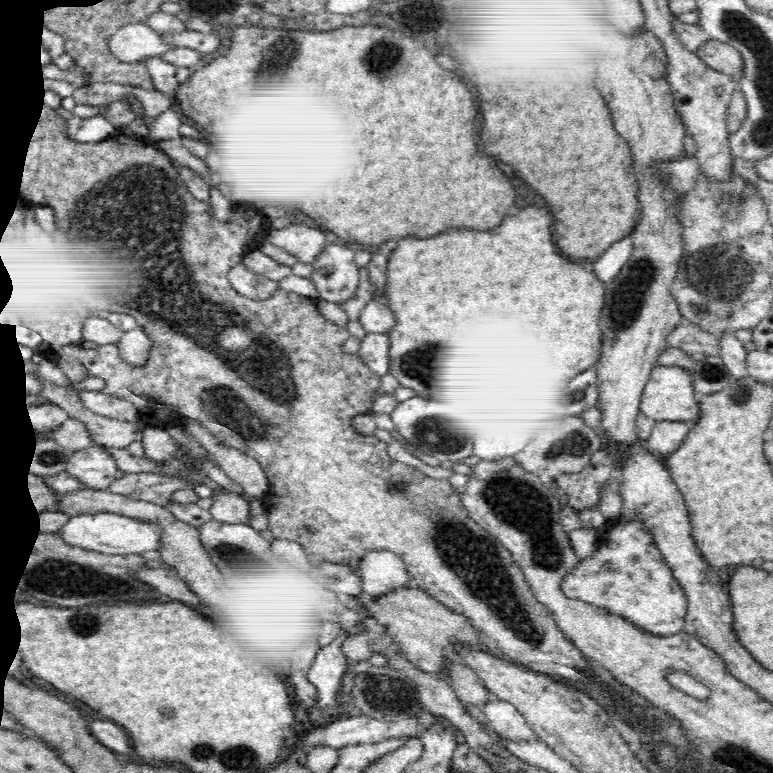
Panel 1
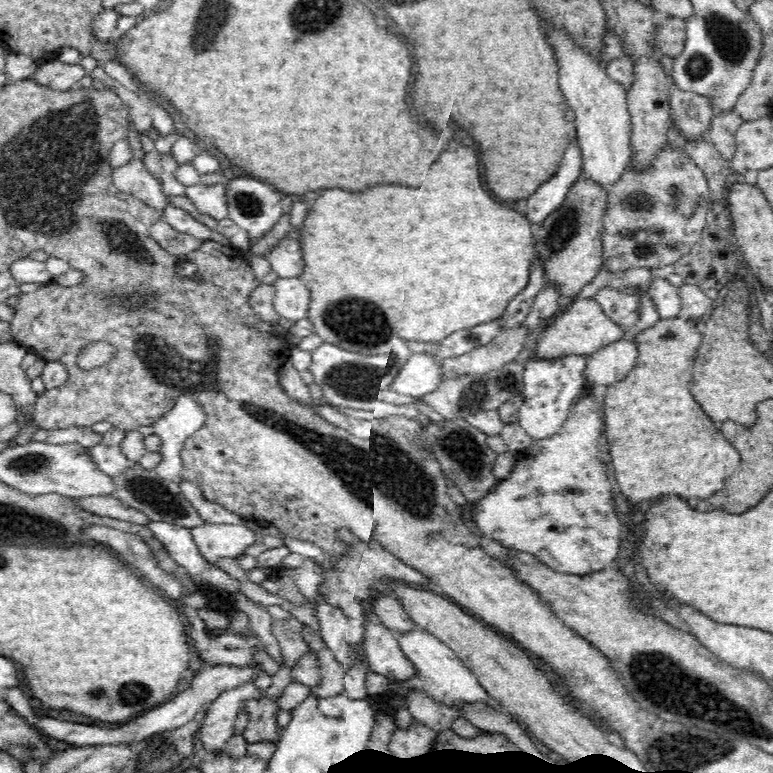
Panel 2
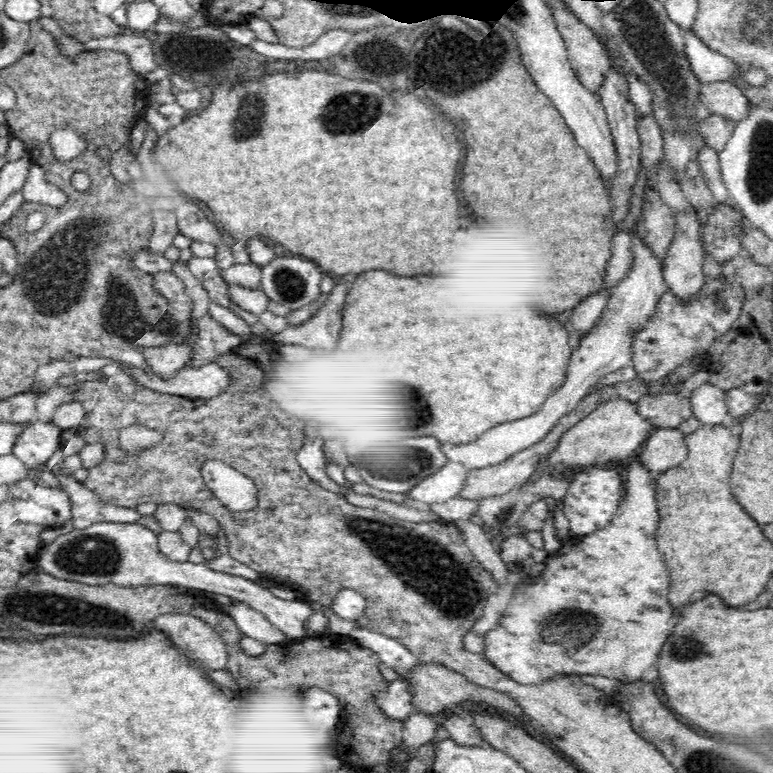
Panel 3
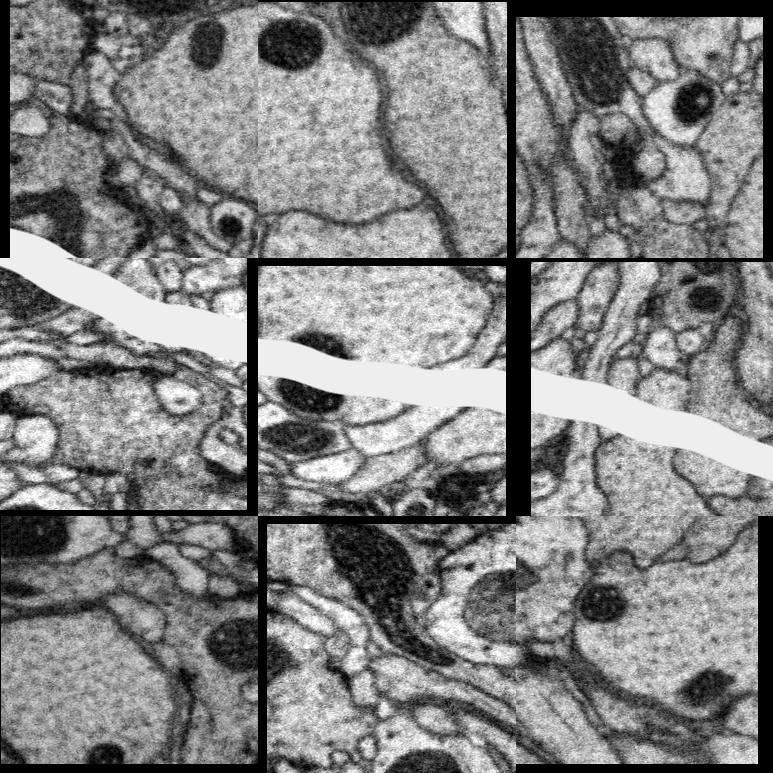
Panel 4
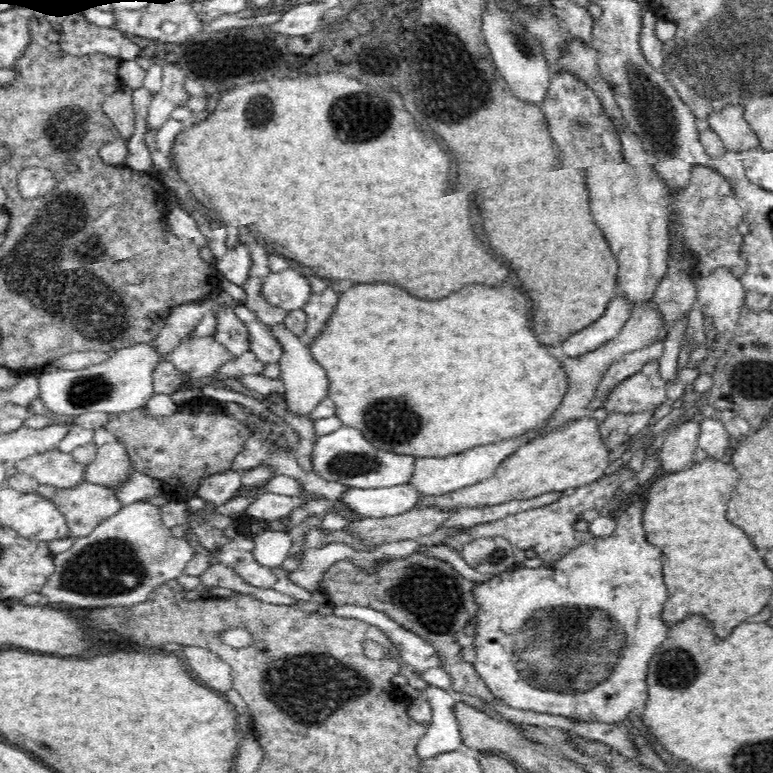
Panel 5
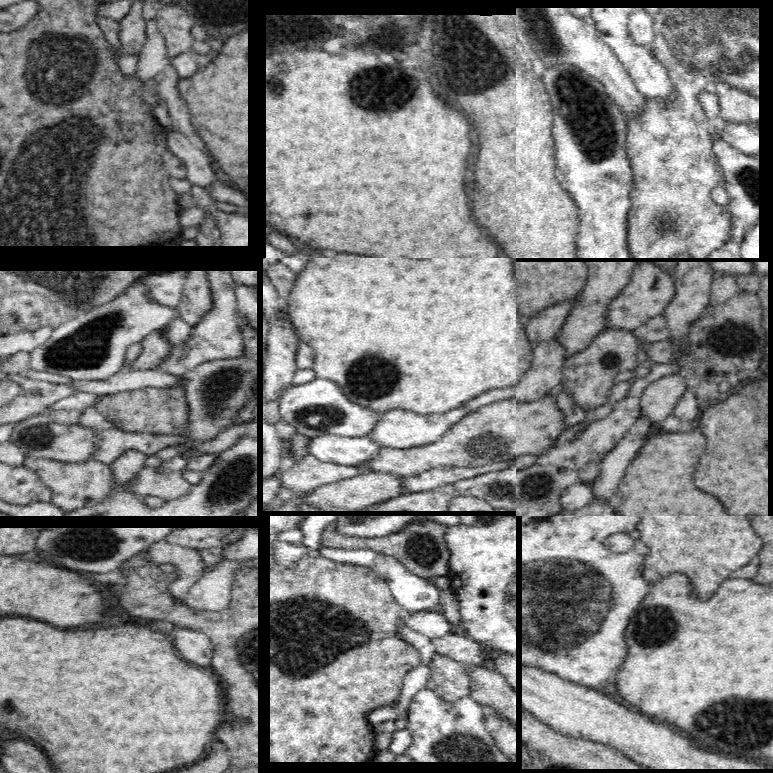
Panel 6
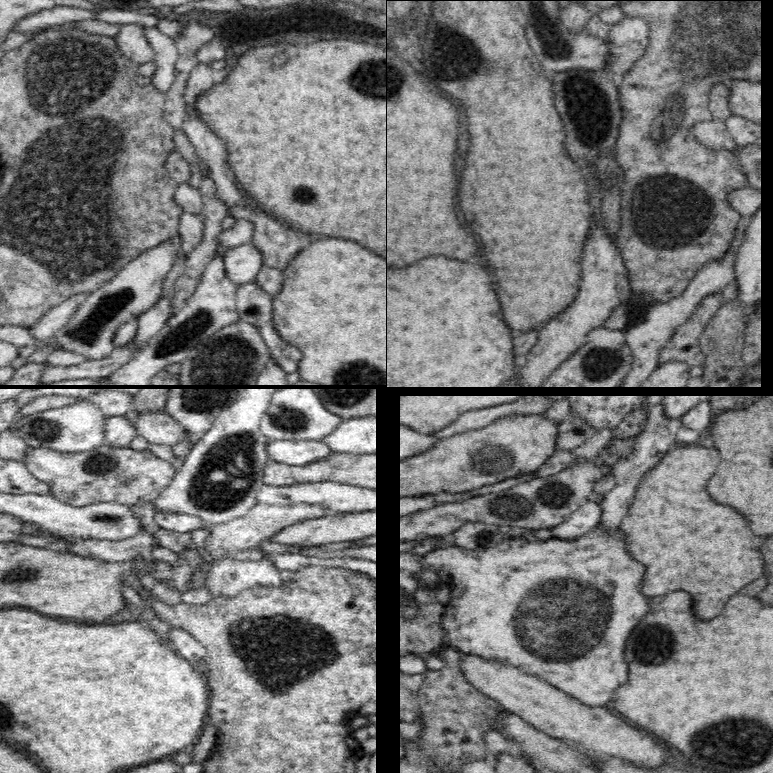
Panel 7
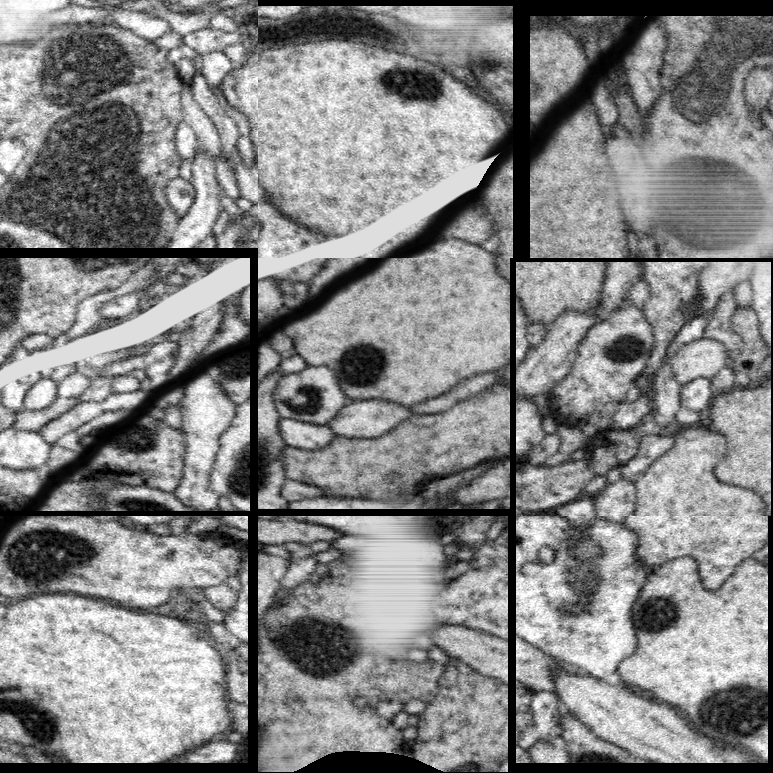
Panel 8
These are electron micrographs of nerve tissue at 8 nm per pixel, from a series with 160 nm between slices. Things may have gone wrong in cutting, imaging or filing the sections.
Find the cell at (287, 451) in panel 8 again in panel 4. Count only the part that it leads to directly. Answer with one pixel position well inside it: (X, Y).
(496, 424)

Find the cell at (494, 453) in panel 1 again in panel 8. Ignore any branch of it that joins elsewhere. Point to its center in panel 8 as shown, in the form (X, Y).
(299, 434)

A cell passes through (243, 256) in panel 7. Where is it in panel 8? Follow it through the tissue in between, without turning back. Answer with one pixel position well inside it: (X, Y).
(266, 296)

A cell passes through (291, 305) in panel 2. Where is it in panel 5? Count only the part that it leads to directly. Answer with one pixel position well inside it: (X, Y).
(306, 383)

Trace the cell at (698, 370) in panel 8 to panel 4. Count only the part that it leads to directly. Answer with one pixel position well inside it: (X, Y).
(624, 378)

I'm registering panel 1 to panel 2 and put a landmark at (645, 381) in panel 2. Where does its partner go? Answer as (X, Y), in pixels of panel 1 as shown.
(714, 451)

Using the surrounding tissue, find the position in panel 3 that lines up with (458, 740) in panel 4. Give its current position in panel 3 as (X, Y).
(508, 772)

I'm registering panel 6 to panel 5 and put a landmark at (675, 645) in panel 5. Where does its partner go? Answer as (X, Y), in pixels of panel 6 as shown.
(661, 598)

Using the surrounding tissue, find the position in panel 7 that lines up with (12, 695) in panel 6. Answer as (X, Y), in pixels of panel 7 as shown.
(1, 685)

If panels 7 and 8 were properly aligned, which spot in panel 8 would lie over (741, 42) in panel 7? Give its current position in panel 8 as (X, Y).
(770, 25)

